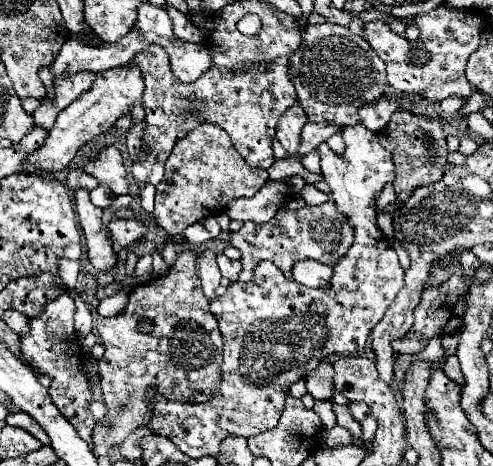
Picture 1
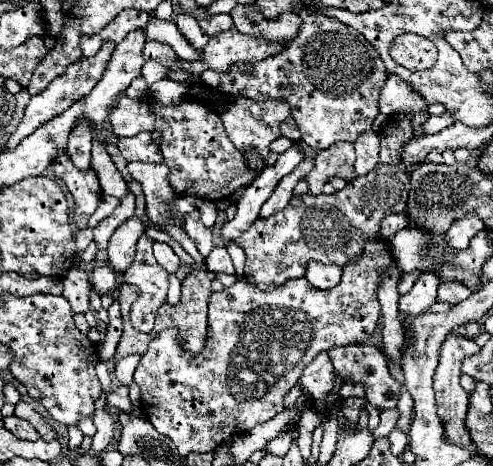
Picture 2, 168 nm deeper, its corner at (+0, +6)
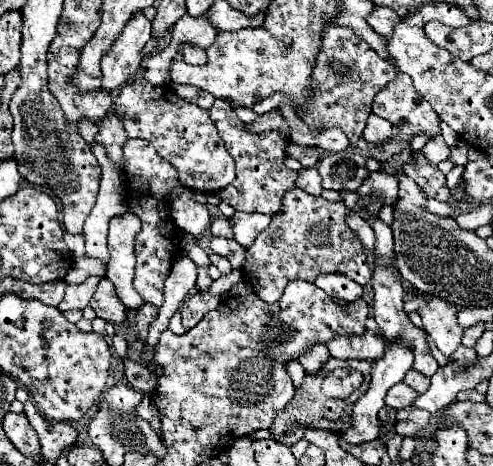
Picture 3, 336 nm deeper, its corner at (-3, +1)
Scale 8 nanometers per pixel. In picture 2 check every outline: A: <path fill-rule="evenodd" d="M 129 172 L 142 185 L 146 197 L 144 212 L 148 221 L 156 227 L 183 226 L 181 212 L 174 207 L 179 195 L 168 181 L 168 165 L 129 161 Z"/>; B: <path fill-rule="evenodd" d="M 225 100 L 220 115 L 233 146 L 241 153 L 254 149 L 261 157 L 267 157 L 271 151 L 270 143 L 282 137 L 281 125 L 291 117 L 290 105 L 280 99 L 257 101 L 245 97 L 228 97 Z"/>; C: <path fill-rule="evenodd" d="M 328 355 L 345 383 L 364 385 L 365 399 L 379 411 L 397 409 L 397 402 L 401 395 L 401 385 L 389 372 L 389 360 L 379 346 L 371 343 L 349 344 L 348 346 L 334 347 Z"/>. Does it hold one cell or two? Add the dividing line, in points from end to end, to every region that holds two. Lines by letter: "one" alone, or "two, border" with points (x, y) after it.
A: one
B: one
C: one

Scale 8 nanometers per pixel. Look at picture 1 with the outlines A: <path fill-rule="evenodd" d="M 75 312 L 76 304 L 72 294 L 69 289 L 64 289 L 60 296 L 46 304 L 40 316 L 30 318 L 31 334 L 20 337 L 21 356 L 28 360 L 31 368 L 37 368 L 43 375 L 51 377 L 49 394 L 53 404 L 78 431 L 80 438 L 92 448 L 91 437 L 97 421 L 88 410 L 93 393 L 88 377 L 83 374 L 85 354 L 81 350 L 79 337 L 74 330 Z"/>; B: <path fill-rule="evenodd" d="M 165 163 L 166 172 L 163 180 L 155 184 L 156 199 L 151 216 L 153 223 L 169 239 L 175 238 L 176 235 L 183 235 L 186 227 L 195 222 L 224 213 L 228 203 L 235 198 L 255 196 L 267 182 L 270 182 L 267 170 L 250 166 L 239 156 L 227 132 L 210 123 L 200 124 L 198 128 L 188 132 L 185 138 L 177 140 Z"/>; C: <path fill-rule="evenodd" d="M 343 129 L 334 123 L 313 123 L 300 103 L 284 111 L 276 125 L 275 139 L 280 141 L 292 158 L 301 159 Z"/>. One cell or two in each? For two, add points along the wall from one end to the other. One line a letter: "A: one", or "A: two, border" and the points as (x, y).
A: one
B: one
C: two, border (308, 120), (301, 129), (300, 142), (296, 152), (297, 156)

